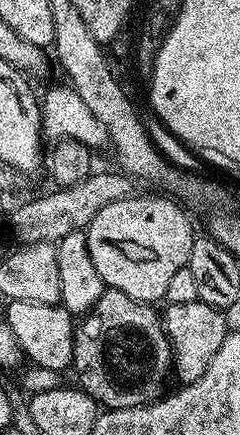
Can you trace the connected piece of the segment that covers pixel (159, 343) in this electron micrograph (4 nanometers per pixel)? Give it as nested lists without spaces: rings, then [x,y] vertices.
[[[105,288],[98,299],[98,303],[79,322],[72,338],[72,364],[76,369],[79,388],[89,393],[94,398],[97,406],[105,410],[129,409],[139,405],[151,405],[152,402],[161,400],[165,396],[164,384],[168,376],[174,373],[174,352],[169,341],[168,332],[164,329],[161,314],[156,313],[157,306],[147,301],[130,299],[117,289]]]

